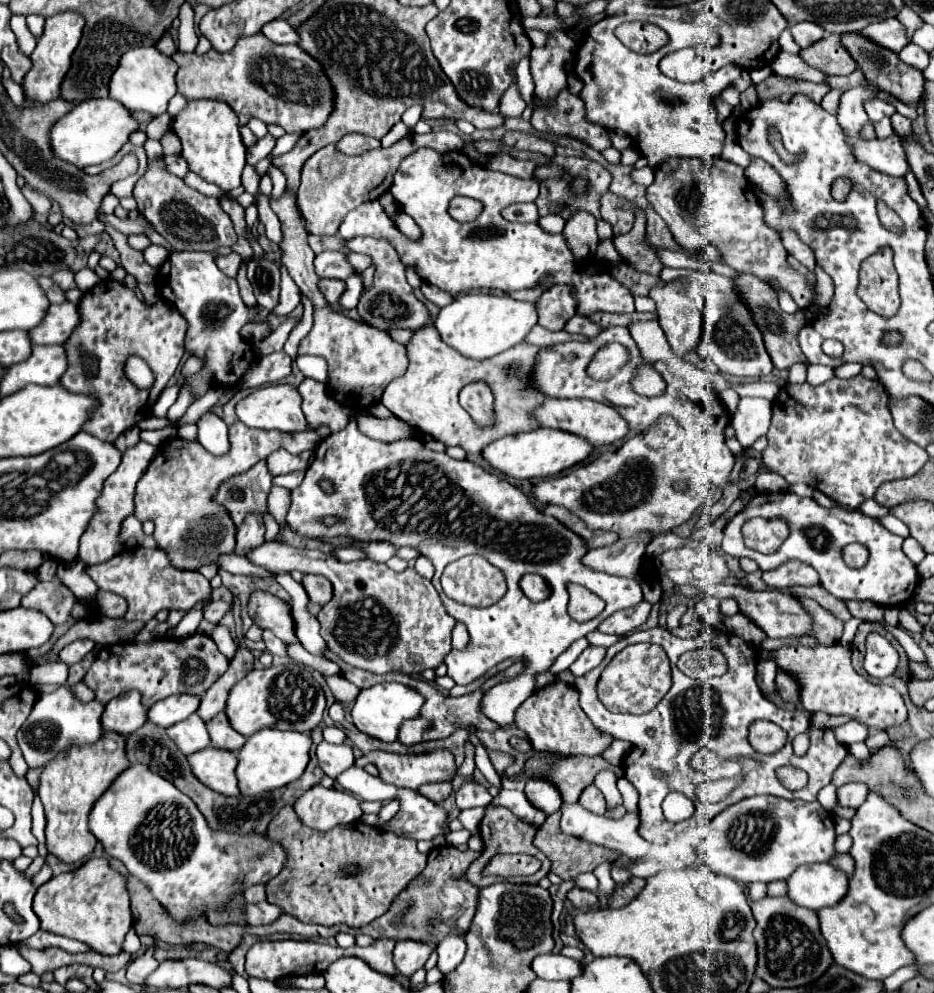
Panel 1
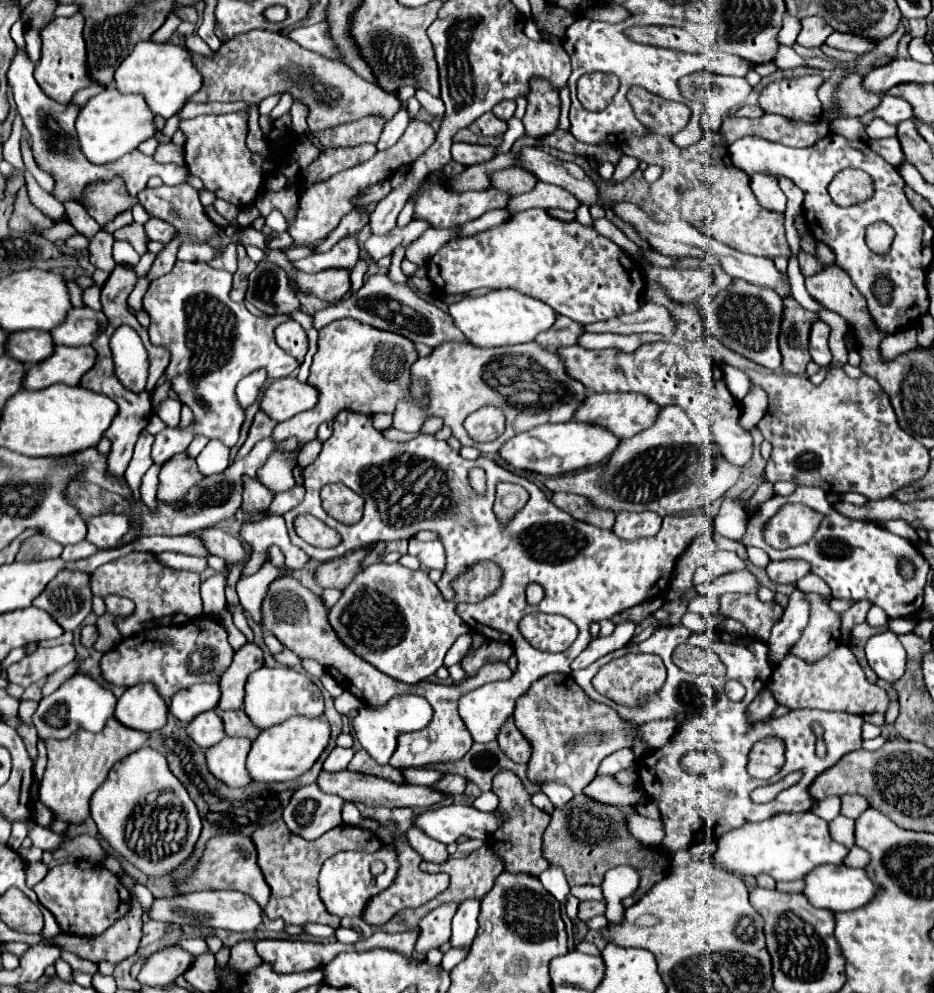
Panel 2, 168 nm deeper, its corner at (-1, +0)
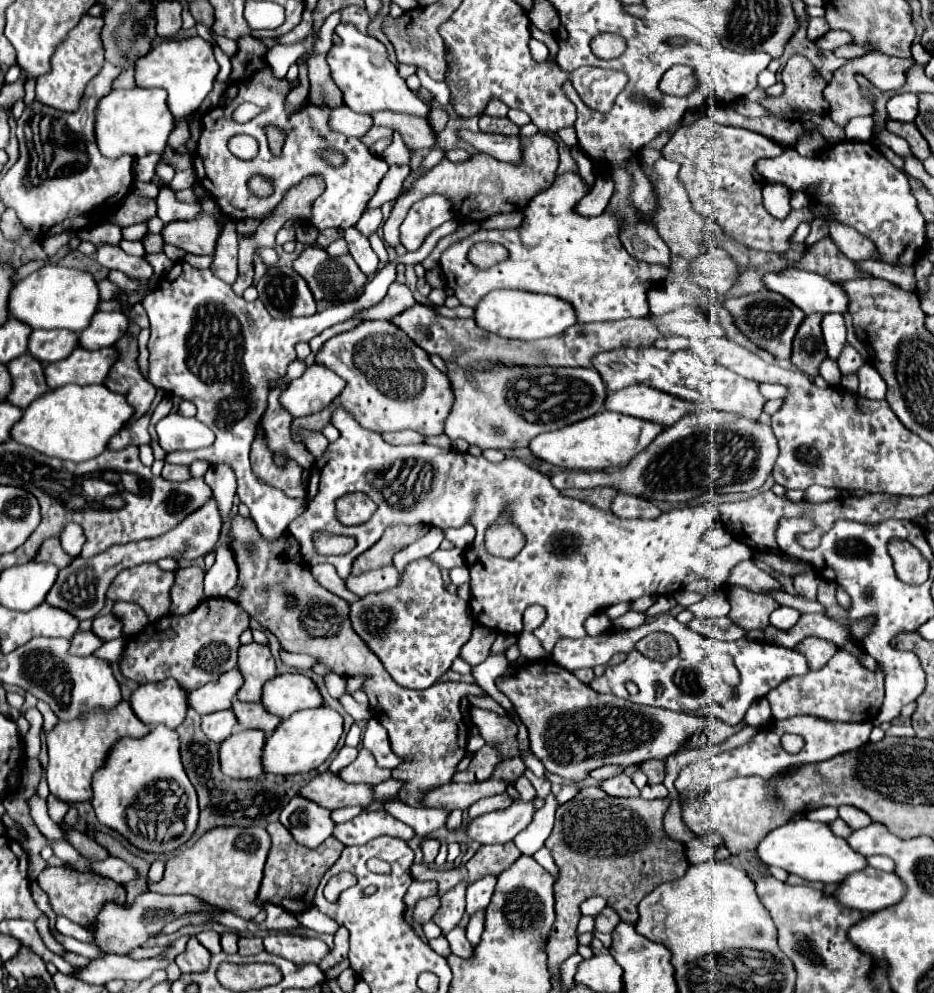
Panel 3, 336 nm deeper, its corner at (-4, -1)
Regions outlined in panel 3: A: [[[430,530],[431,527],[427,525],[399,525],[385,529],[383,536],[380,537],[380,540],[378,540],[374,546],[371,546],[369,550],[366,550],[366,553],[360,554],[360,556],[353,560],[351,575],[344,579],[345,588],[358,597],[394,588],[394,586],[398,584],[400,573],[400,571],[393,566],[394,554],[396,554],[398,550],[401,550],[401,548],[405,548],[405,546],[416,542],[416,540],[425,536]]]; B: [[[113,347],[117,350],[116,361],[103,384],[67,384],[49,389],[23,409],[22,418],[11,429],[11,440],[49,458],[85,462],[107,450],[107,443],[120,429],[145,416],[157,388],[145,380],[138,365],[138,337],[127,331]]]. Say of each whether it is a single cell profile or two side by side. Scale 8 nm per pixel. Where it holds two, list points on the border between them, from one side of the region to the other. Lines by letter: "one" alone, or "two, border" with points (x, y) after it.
A: two, border (392, 565), (388, 564), (369, 569), (359, 576), (350, 575)
B: two, border (102, 384), (111, 391), (119, 393), (132, 407), (133, 411), (126, 422), (127, 425)

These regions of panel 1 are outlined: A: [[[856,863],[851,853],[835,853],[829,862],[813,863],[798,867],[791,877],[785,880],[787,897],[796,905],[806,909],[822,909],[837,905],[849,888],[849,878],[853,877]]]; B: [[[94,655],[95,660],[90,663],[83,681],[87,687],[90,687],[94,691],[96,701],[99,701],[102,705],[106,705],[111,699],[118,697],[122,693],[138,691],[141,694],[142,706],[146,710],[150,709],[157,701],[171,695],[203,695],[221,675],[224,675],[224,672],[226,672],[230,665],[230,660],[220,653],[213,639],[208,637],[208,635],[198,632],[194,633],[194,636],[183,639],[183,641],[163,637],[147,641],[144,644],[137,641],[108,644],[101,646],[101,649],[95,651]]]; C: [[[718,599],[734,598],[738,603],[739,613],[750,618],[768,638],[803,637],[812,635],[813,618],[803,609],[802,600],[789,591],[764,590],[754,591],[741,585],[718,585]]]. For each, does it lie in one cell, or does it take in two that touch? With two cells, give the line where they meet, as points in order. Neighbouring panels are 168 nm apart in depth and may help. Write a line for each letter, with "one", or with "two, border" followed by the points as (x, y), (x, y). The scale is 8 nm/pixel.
A: two, border (828, 862), (842, 870), (848, 878)
B: one
C: one

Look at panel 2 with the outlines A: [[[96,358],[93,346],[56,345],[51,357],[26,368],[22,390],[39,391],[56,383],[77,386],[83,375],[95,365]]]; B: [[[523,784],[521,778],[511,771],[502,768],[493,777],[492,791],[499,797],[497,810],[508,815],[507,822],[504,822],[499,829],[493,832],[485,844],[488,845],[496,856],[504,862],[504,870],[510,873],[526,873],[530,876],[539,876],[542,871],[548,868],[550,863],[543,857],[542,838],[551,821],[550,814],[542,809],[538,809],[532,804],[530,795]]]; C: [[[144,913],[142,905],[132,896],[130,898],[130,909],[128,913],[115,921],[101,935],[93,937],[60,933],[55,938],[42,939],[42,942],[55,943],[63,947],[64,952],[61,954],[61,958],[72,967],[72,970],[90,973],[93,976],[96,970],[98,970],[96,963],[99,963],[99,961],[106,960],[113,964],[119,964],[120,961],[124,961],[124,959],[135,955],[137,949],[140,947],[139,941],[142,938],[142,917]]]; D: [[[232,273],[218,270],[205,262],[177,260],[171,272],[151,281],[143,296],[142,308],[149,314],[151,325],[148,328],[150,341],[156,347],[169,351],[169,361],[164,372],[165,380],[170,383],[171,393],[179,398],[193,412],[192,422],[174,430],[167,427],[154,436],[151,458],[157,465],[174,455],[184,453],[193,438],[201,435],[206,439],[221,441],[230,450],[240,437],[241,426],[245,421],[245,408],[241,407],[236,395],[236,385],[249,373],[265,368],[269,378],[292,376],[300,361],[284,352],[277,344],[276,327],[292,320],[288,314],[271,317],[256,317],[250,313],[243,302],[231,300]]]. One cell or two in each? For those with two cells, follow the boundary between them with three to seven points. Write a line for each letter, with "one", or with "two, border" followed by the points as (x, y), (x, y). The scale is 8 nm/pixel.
A: one
B: one
C: two, border (64, 951), (74, 952), (95, 964)
D: one

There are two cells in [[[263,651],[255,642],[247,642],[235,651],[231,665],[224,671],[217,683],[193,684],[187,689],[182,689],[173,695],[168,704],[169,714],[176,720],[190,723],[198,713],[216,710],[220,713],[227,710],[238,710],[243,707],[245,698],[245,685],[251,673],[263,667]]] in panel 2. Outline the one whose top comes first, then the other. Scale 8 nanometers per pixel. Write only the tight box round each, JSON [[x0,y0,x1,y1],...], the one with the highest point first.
[[216,642,264,712],[168,683,220,723]]

